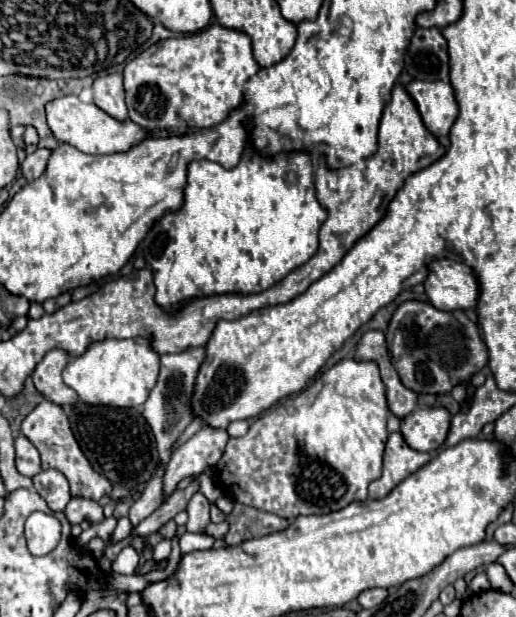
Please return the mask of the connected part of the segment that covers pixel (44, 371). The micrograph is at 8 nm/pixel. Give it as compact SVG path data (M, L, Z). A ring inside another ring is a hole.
M53 348L49 350L43 360L35 366L31 378L35 382L35 388L49 398L51 402L59 404L59 406L73 406L77 402L77 392L69 386L65 386L61 372L65 368L65 364L69 362L69 354L61 348Z

